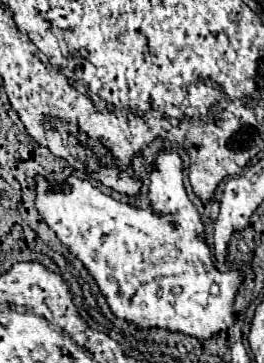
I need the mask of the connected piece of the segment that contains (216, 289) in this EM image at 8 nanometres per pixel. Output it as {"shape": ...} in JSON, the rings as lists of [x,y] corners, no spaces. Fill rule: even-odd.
{"shape":[[[175,149],[161,151],[157,157],[157,171],[153,171],[149,179],[149,211],[119,203],[103,195],[89,181],[77,177],[69,177],[69,185],[71,191],[53,191],[43,177],[37,177],[37,209],[47,225],[57,233],[61,243],[69,247],[69,251],[75,253],[87,271],[95,277],[99,289],[107,297],[107,303],[117,317],[133,321],[139,329],[165,327],[197,339],[209,339],[233,323],[233,301],[243,275],[239,271],[219,273],[211,263],[209,247],[201,237],[203,223],[199,219],[199,211],[185,193],[181,157]]]}

